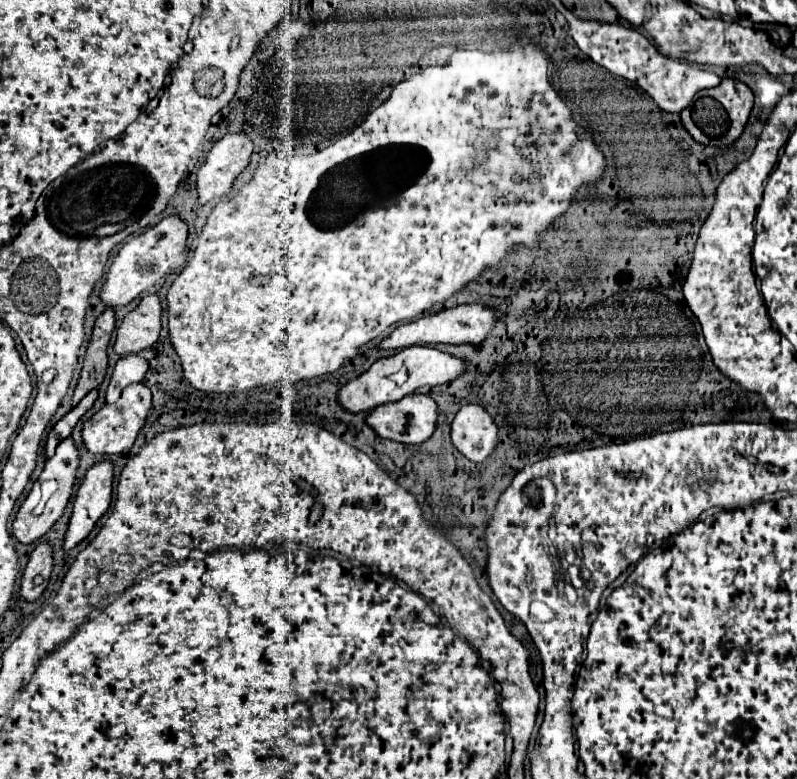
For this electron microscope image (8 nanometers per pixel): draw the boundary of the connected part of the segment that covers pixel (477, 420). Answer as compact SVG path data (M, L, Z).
M463 405L451 423L453 445L475 463L487 461L497 449L499 427L481 405Z

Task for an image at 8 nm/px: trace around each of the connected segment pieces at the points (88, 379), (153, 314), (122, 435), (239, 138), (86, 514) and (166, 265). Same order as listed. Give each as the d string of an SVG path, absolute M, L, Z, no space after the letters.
M107 309L95 321L93 337L91 337L91 343L89 343L87 353L85 353L81 377L77 381L71 405L77 405L91 389L99 387L101 381L105 379L105 373L107 373L107 345L109 345L113 329L115 329L115 313L111 309Z
M151 293L139 301L139 305L125 315L117 327L113 349L119 355L139 353L151 347L159 339L161 331L161 305L159 295Z
M133 383L123 389L121 397L113 405L103 405L91 419L83 423L83 443L91 453L123 453L135 443L139 429L143 427L147 413L151 409L151 391L143 383Z
M245 131L223 135L209 151L203 167L197 173L199 201L223 197L231 191L235 177L249 165L253 141Z
M95 463L79 485L73 515L65 533L65 549L75 547L83 541L93 525L103 517L111 503L111 483L113 483L113 463Z
M167 215L157 225L147 229L145 233L133 237L127 241L119 253L113 259L113 265L109 269L107 281L101 289L101 301L107 307L115 305L127 305L147 289L165 283L167 275L175 273L175 269L183 263L183 253L187 247L187 223L179 215Z

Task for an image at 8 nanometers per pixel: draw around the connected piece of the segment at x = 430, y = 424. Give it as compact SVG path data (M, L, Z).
M407 395L395 403L375 407L367 423L379 437L419 445L433 435L437 417L439 407L429 395Z

